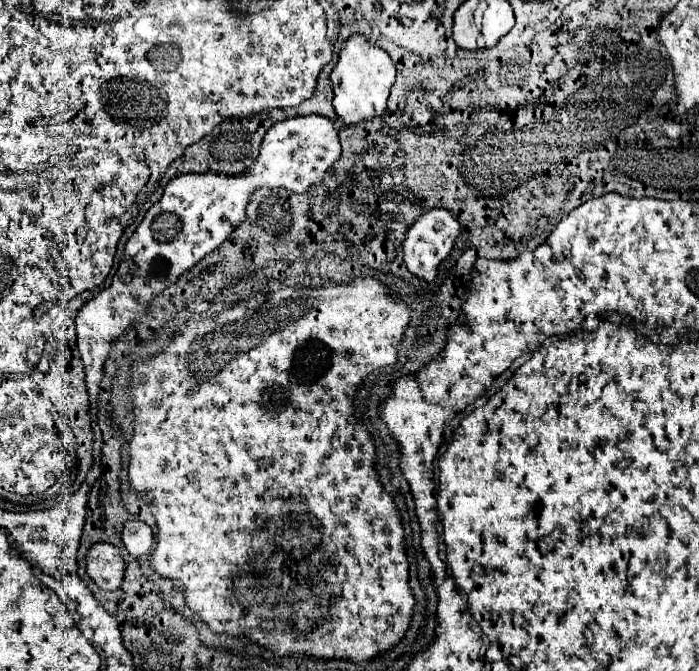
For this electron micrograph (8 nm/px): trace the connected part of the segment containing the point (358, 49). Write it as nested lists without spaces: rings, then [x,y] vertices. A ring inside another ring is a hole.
[[[352,35],[340,49],[340,61],[334,67],[330,79],[334,83],[334,111],[344,125],[358,125],[380,117],[386,111],[388,91],[394,83],[396,67],[386,51],[364,39],[362,35]]]

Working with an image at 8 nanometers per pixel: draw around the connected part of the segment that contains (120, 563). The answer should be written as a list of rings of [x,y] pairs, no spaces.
[[[96,543],[86,555],[86,571],[100,589],[118,589],[124,581],[126,563],[118,547]]]

